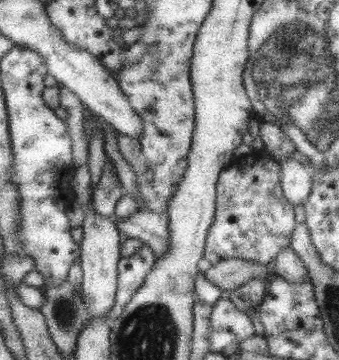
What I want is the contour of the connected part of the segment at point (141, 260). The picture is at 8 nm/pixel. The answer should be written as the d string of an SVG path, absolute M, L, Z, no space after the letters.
M141 244L141 248L135 254L121 257L117 261L118 275L115 298L113 306L106 314L109 321L120 316L133 293L143 283L145 275L151 271L153 263L155 263L155 255L151 252L151 248L145 244Z

